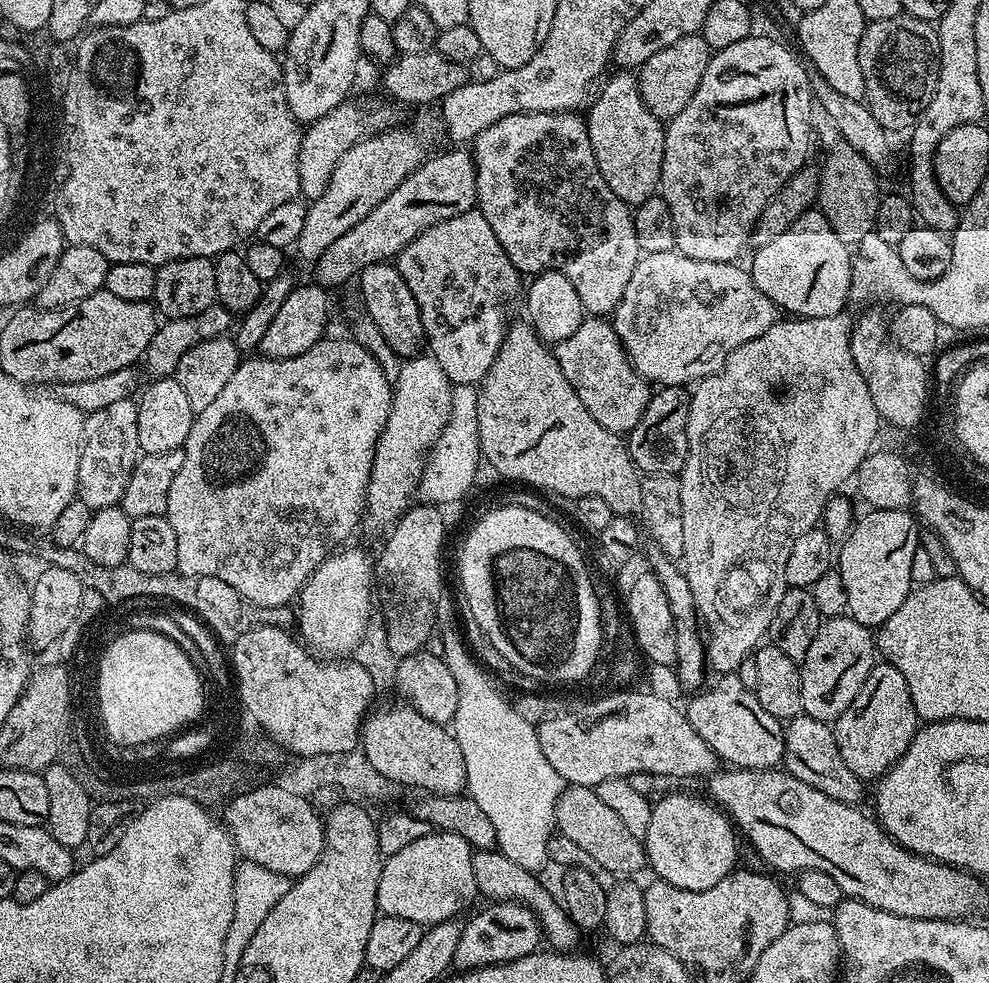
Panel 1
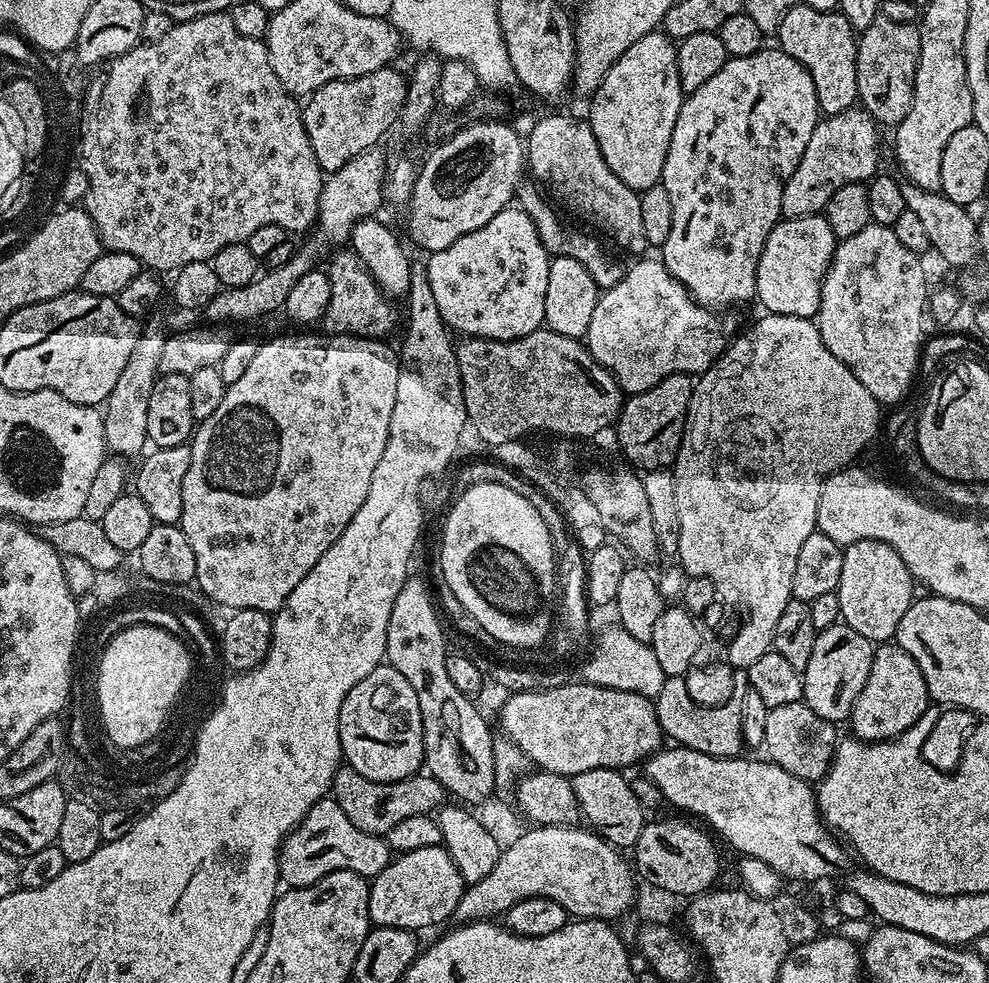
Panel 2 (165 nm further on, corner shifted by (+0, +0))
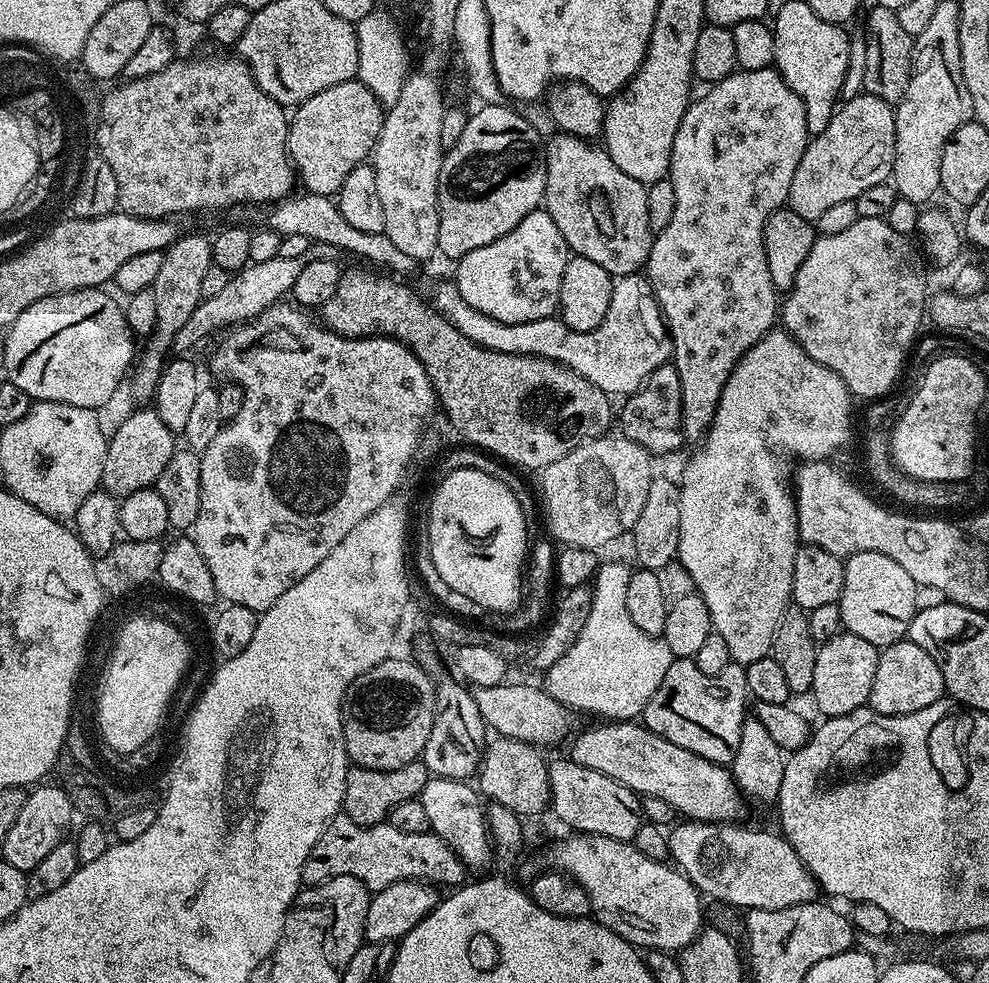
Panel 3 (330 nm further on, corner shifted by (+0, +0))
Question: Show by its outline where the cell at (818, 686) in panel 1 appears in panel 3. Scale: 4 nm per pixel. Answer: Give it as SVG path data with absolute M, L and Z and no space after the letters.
M842 630L817 647L810 696L811 699L816 699L816 708L821 712L821 717L850 714L867 705L870 686L874 683L874 670L878 670L880 653L881 649L866 642L866 638L858 638L858 634L847 630Z

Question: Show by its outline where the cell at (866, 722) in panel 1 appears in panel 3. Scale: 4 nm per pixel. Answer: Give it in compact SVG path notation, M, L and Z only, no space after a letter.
M907 638L894 642L883 649L878 658L878 670L874 670L874 683L870 686L867 707L873 708L883 716L897 716L898 714L914 714L914 710L923 710L934 702L941 702L945 695L942 670L938 670L938 662L922 650L914 641Z

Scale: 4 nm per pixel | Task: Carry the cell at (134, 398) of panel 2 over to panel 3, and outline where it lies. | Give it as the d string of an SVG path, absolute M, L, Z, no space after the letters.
M181 235L180 239L164 249L163 253L162 270L158 270L158 278L154 278L151 286L154 302L158 305L158 322L151 336L147 337L145 344L148 345L145 348L143 345L130 376L132 396L136 400L144 400L140 402L148 402L155 397L158 378L162 374L174 338L178 330L182 330L183 324L190 319L190 314L194 314L194 310L199 306L202 299L202 278L213 264L212 242L207 235L205 237Z

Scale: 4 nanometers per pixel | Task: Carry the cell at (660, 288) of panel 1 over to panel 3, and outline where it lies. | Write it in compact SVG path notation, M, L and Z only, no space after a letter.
M644 274L622 276L613 283L610 310L606 310L606 318L602 318L600 325L589 332L569 332L563 320L556 316L538 318L534 322L503 324L474 310L474 306L462 298L452 282L438 285L430 295L430 303L458 331L466 334L470 342L502 354L557 360L613 397L631 396L644 385L650 374L654 374L654 370L658 370L658 366L672 360L672 336L664 322L660 303L656 301L654 290L648 285L648 277Z

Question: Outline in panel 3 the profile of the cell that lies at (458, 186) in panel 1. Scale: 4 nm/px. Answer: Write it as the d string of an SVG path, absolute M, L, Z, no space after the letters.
M488 102L485 105L485 108L478 109L476 113L473 111L469 115L466 130L462 130L462 138L458 138L456 145L445 151L444 161L440 164L440 173L438 174L438 206L440 207L438 210L438 252L441 257L449 256L452 262L459 261L461 256L470 254L470 250L478 250L478 246L490 246L490 242L502 238L502 234L510 234L510 230L514 230L514 226L518 226L518 222L522 222L522 218L526 218L526 214L537 211L544 202L544 191L548 181L546 154L544 153L545 141L536 133L534 126L523 114L507 108L504 102Z

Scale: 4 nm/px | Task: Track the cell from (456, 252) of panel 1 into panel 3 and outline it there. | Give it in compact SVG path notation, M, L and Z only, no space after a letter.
M537 210L526 214L510 234L502 234L490 246L478 246L478 250L470 250L470 254L461 256L455 265L456 289L482 314L494 318L503 324L517 324L518 322L534 322L538 318L556 316L560 307L560 291L562 290L562 274L566 274L566 266L570 259L570 249L566 238L562 238L562 230L550 218L550 214Z

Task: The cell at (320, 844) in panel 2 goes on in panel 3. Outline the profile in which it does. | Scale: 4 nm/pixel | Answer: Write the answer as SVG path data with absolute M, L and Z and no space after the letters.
M343 814L335 816L328 824L327 830L322 834L322 838L318 838L318 842L314 846L311 856L308 857L306 866L302 870L302 881L305 885L321 884L335 876L349 876L350 878L358 878L358 882L362 882L368 887L369 893L381 892L386 886L394 886L394 882L402 882L403 880L423 880L433 886L441 886L440 884L452 884L448 886L460 886L465 883L466 869L464 864L458 858L458 854L454 854L454 850L446 842L442 842L442 838L438 838L436 833L429 830L422 834L406 834L406 830L394 830L394 826L390 826L387 822L375 824L369 828L363 828L354 823L349 816Z

